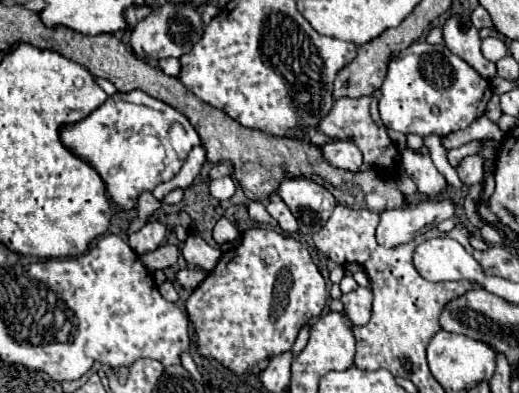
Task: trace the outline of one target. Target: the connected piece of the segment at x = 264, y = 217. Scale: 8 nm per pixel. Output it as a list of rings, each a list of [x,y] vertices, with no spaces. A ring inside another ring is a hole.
[[[249,205],[248,213],[250,218],[257,223],[269,223],[273,226],[277,226],[278,223],[275,221],[267,212],[264,205]]]

